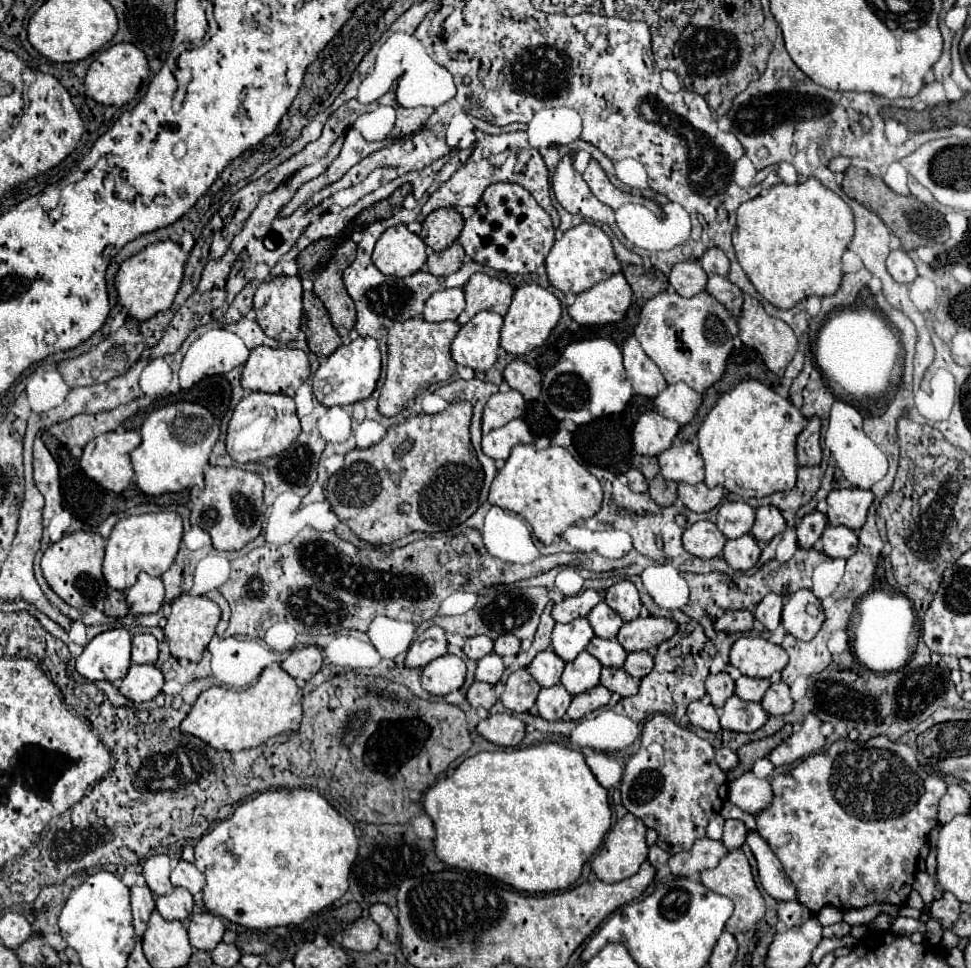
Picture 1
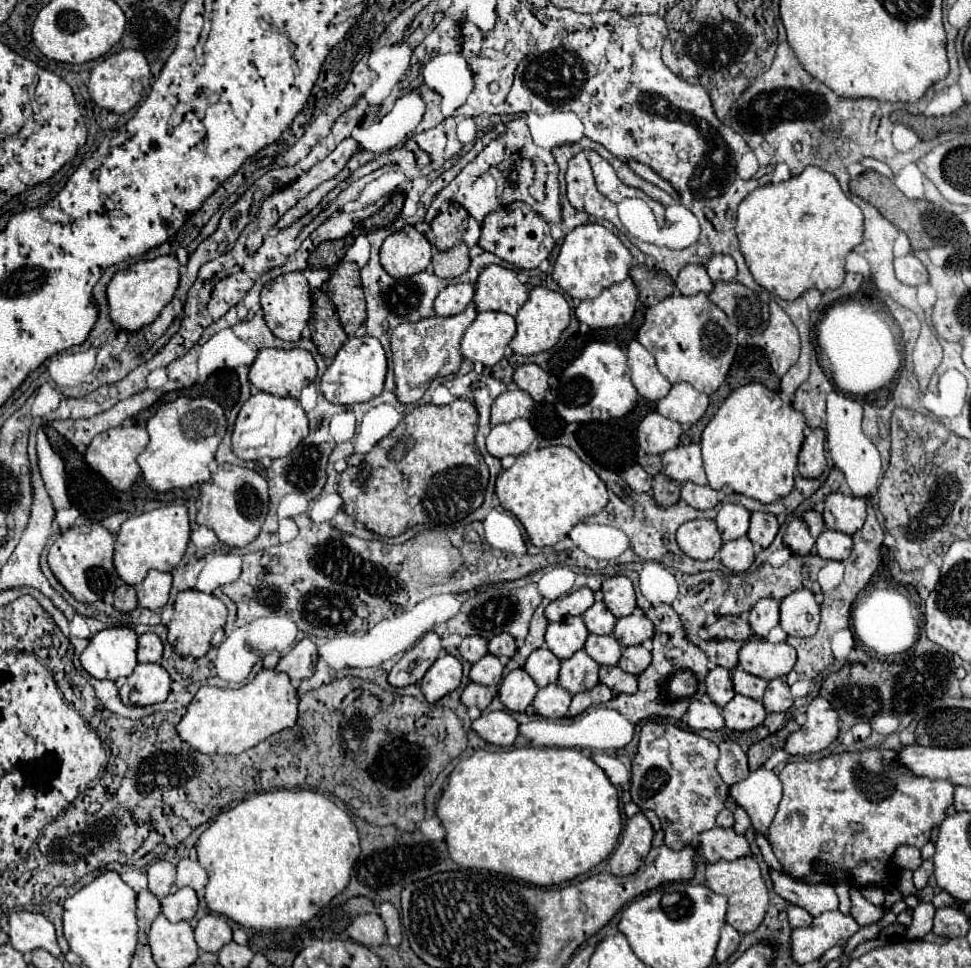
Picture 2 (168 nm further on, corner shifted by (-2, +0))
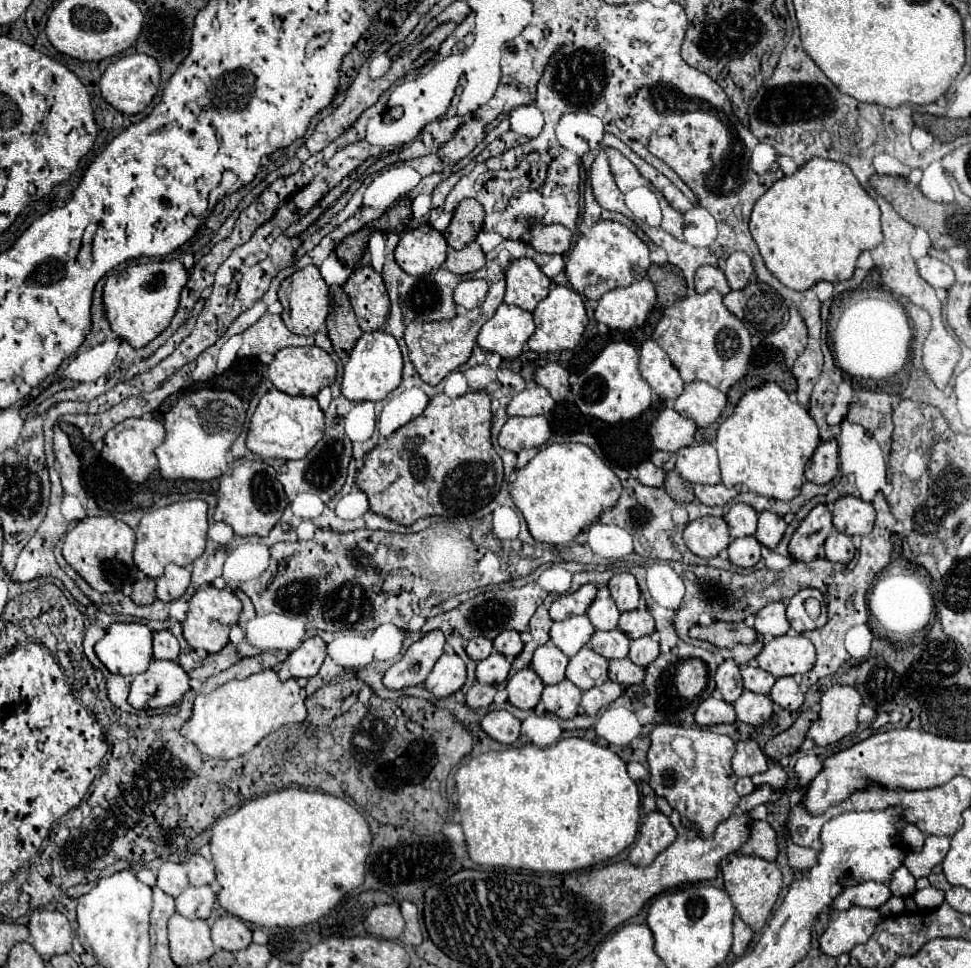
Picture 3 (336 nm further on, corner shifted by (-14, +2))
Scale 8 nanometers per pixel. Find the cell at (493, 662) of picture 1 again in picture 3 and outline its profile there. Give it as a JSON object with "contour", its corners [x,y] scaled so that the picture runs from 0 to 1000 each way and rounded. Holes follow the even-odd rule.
{"contour":[[[508,673],[502,681],[491,685],[491,704],[502,708],[514,708],[522,701],[524,691],[526,691],[526,685],[518,681],[518,677]]]}

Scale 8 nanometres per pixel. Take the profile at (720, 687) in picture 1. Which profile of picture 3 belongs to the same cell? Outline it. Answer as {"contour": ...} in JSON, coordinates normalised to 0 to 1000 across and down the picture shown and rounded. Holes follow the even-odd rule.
{"contour":[[[749,681],[740,687],[740,691],[736,695],[736,706],[749,726],[757,726],[761,722],[761,718],[765,716],[765,704],[763,704],[761,689],[753,681]]]}

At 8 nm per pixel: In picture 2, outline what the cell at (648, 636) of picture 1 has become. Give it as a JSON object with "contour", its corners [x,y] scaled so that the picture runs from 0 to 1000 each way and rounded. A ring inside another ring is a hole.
{"contour":[[[654,629],[650,635],[635,639],[633,648],[631,648],[631,658],[642,666],[658,666],[664,660],[673,658],[673,646],[670,642],[666,642],[666,637],[662,635],[660,629]]]}

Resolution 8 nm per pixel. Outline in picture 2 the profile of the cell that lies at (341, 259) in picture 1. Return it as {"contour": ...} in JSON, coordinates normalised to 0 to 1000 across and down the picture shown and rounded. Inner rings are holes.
{"contour":[[[351,270],[347,274],[347,278],[341,282],[341,288],[331,299],[345,313],[347,325],[349,325],[349,332],[351,332],[355,344],[359,348],[364,348],[366,342],[370,340],[370,336],[378,327],[368,272]]]}

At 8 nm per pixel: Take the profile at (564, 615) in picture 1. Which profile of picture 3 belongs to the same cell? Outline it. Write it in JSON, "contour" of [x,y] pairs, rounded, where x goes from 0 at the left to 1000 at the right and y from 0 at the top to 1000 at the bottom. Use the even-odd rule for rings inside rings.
{"contour":[[[605,602],[592,613],[576,615],[570,621],[570,625],[565,629],[565,635],[567,635],[570,642],[580,642],[580,639],[584,639],[588,635],[602,635],[605,627],[613,621],[613,617],[615,617],[615,606]]]}

